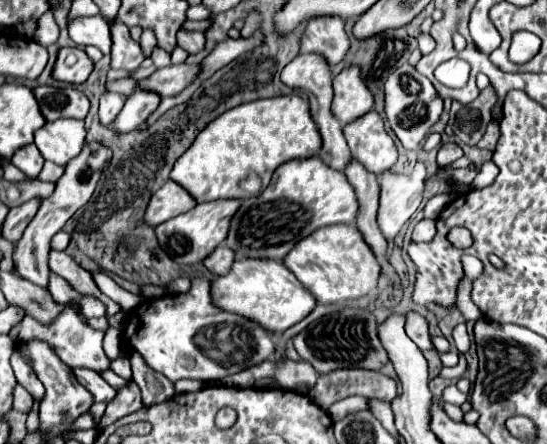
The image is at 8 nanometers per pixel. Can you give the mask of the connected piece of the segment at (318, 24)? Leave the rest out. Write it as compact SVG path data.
M313 16L307 20L299 52L317 52L329 62L329 66L333 66L343 60L349 44L351 42L345 32L345 22L339 16Z

